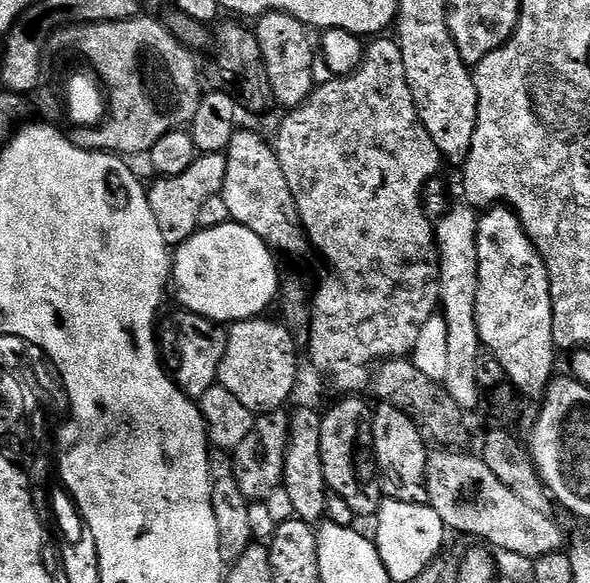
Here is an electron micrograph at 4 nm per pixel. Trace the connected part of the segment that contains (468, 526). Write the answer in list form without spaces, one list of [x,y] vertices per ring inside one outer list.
[[[432,449],[426,465],[428,506],[442,517],[449,532],[461,531],[476,539],[485,539],[489,548],[508,549],[535,561],[555,551],[564,551],[564,533],[555,518],[537,513],[530,505],[502,485],[479,454],[463,455],[460,449]]]

